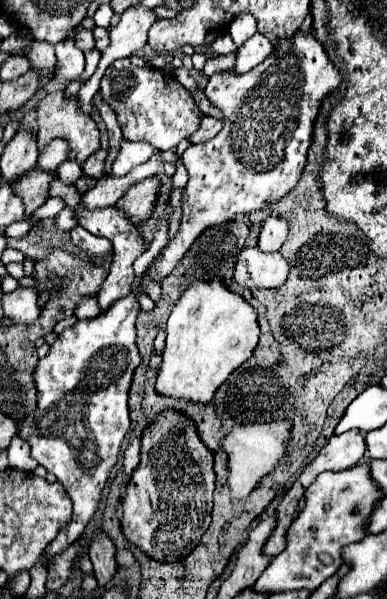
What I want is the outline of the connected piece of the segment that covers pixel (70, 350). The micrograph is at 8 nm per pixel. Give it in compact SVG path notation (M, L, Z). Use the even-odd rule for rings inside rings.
M130 293L106 313L78 321L58 335L50 345L50 353L40 359L34 371L38 409L22 421L18 435L30 443L32 457L56 475L74 503L72 521L58 533L50 547L46 547L46 567L82 535L92 519L102 487L110 469L116 465L120 445L128 433L128 389L132 373L140 365L134 329L138 309L136 293ZM44 435L48 439L44 439Z

